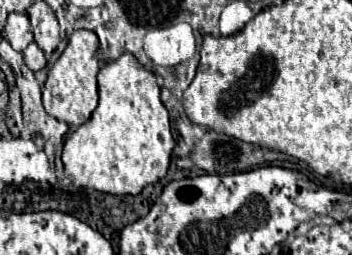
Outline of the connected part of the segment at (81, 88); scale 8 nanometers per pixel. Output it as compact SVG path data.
M79 29L69 37L69 43L63 51L63 55L55 61L55 65L49 69L49 77L43 85L43 107L49 115L55 119L79 127L85 121L89 121L91 113L98 105L97 74L99 72L99 59L97 59L99 39L93 31Z

